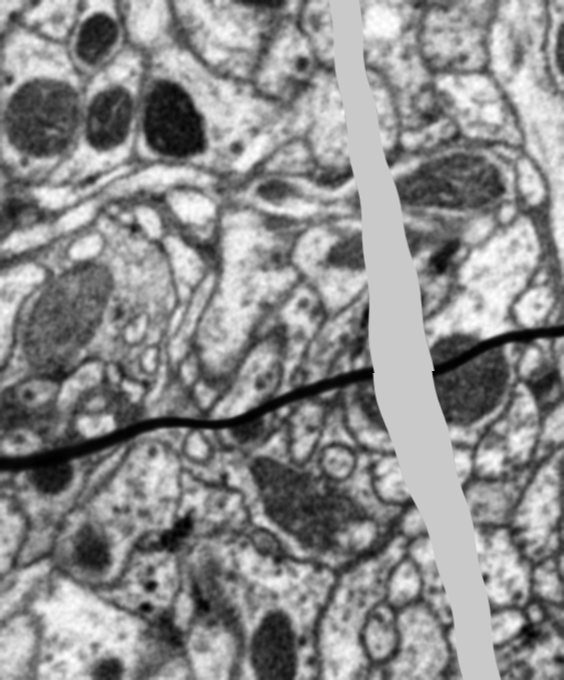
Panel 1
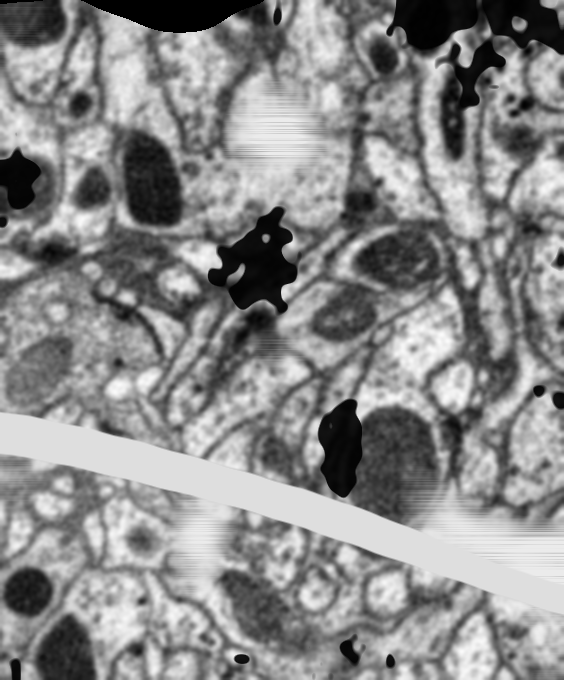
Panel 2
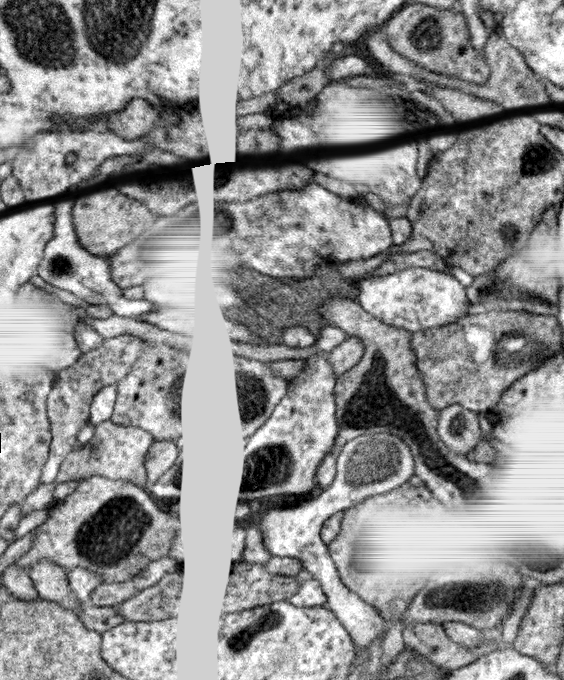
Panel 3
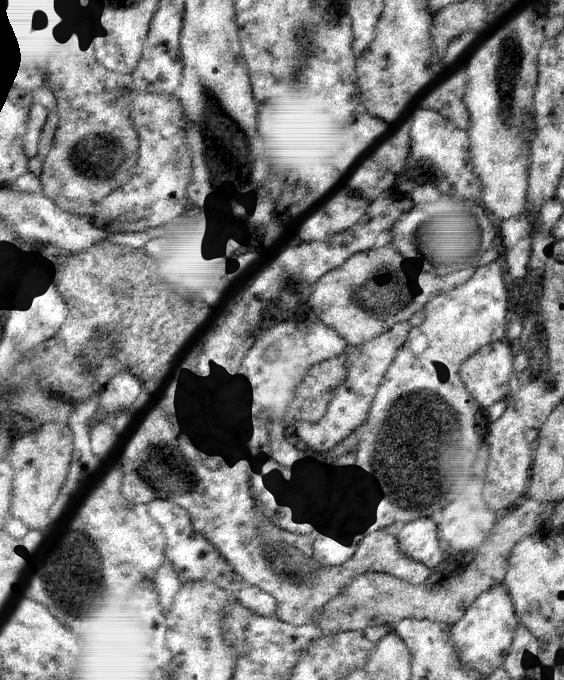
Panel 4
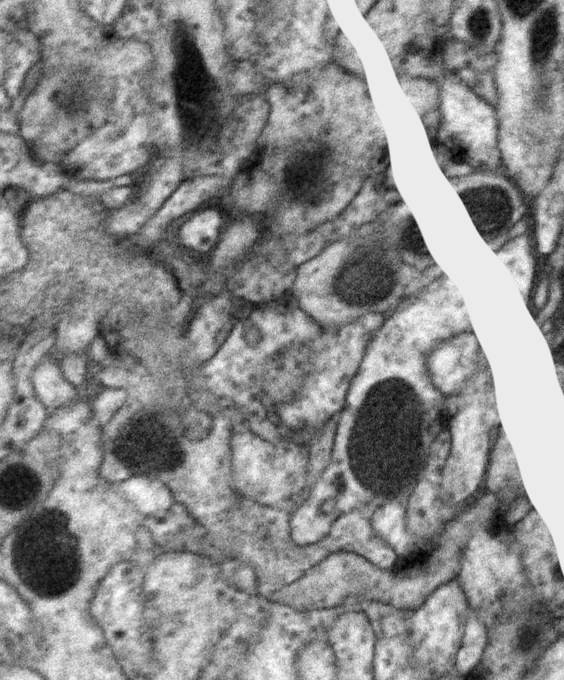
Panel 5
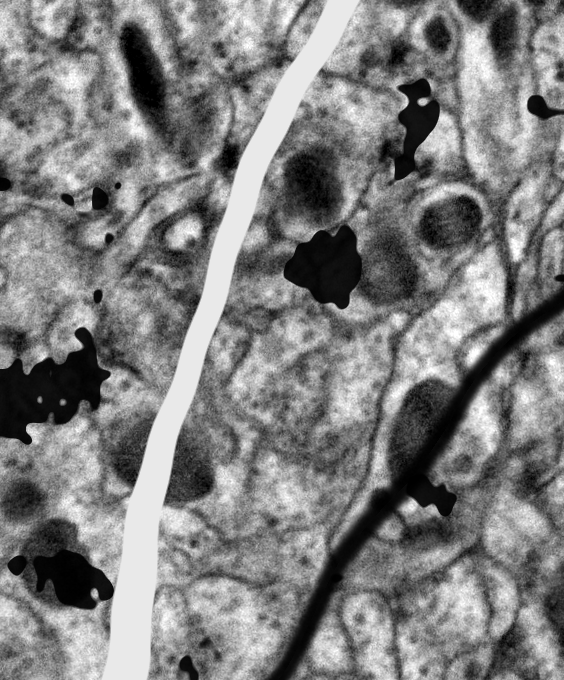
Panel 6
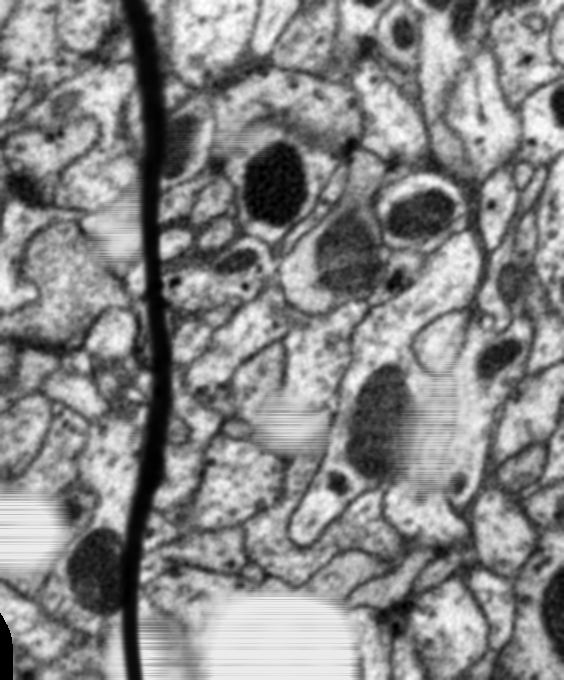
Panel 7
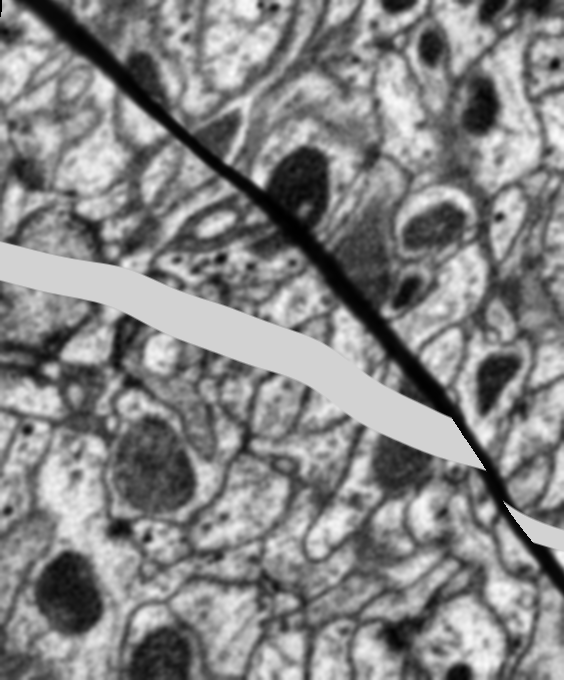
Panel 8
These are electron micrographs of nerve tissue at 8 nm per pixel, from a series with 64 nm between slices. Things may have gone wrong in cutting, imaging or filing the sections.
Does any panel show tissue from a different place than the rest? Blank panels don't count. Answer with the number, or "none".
3

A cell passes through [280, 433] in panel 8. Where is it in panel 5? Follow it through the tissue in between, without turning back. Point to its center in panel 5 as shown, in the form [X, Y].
[286, 383]

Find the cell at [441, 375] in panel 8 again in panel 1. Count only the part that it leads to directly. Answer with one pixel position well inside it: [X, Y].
[532, 310]

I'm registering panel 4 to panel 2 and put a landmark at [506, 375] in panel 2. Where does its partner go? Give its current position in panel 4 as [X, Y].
[545, 368]

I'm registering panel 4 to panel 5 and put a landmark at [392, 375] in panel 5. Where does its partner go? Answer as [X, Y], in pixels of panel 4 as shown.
[419, 385]

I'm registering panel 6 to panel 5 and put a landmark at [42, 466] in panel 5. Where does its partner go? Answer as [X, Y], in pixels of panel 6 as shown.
[48, 480]

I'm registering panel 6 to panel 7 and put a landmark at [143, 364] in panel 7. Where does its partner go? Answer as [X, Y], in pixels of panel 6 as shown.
[107, 357]

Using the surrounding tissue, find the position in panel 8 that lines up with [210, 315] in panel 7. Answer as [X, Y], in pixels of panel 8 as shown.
[256, 290]

